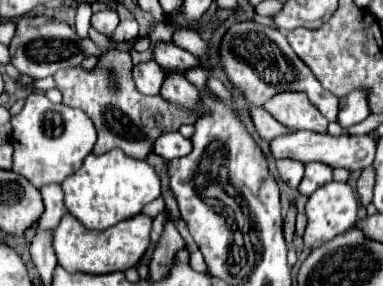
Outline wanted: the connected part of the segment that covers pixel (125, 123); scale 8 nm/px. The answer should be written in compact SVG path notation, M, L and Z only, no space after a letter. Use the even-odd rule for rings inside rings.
M108 51L108 55L100 57L96 71L88 73L82 67L56 71L54 81L60 93L64 95L64 105L82 109L96 125L98 141L94 145L94 155L104 155L114 147L120 147L126 155L134 159L146 159L152 153L152 143L164 131L178 131L184 123L196 123L202 115L202 105L196 111L182 109L174 103L164 101L160 95L142 95L132 79L132 57L128 51ZM106 69L114 69L118 77L118 89L110 89L106 83Z

